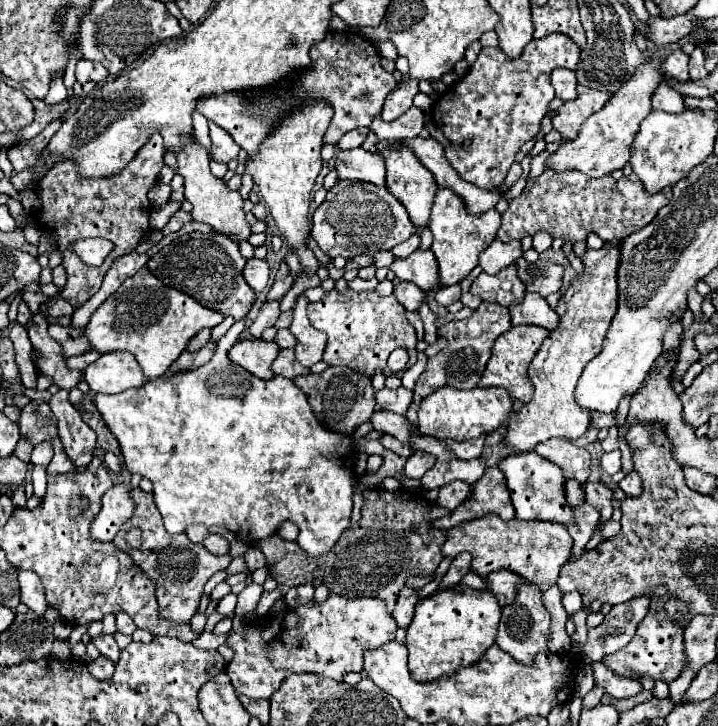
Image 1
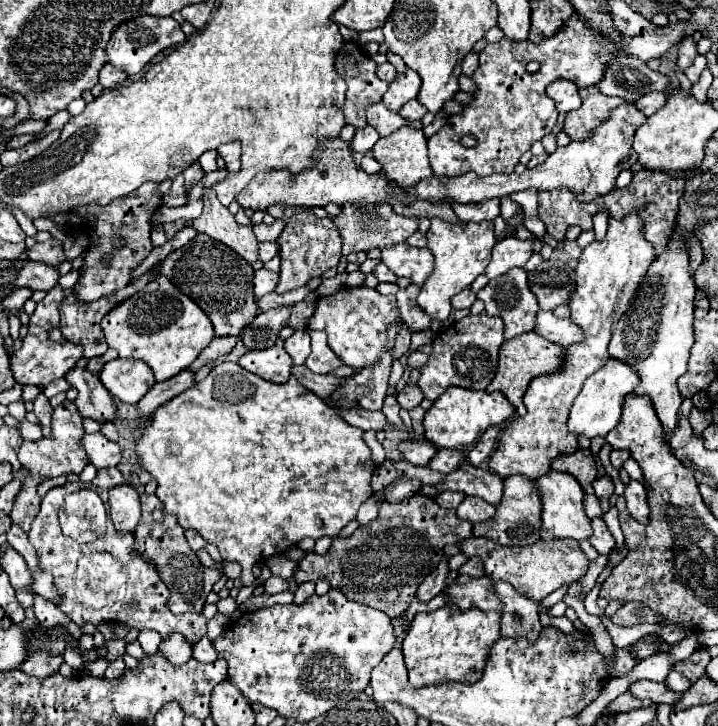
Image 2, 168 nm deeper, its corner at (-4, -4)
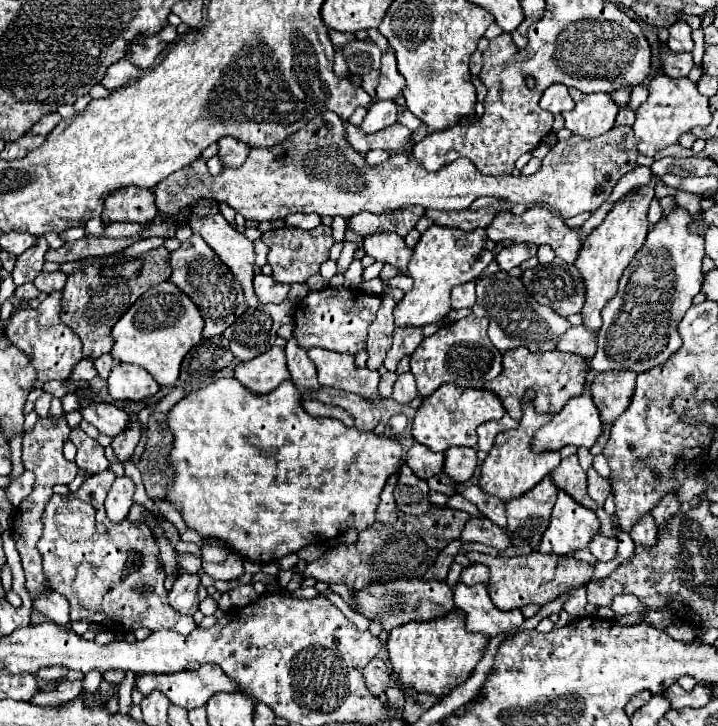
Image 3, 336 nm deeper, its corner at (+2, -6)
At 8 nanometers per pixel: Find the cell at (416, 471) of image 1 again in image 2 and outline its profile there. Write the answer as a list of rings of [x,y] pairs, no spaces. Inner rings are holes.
[[[440,448],[438,454],[434,456],[434,460],[428,464],[430,470],[442,472],[442,474],[450,474],[454,470],[458,470],[458,466],[466,460],[466,454],[462,450],[444,450]]]

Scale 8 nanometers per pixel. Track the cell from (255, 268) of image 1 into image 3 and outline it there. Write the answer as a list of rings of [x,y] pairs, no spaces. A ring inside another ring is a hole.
[[[256,274],[254,276],[254,290],[256,290],[258,300],[262,304],[268,304],[268,302],[282,302],[288,296],[290,286],[288,284],[278,284],[272,276]]]

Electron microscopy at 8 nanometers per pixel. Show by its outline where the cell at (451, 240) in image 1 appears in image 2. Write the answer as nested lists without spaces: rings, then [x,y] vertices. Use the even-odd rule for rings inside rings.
[[[432,218],[432,226],[426,234],[428,248],[434,254],[434,270],[426,278],[422,292],[416,298],[416,304],[434,320],[446,320],[452,306],[450,298],[458,294],[460,290],[468,288],[476,276],[484,274],[488,262],[490,262],[490,252],[496,244],[494,238],[494,224],[492,222],[482,222],[482,224],[448,224],[440,218]]]

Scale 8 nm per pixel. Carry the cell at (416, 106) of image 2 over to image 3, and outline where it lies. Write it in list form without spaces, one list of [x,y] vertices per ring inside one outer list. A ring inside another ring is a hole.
[[[378,100],[368,110],[364,122],[360,124],[360,130],[364,134],[374,134],[374,132],[378,132],[382,128],[388,128],[388,126],[396,124],[398,122],[398,116],[400,116],[400,106],[398,104],[394,104],[392,100],[386,100],[386,102],[380,102]]]

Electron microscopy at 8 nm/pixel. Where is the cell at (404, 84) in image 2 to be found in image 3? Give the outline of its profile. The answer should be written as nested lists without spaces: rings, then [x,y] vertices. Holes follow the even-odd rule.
[[[392,48],[382,56],[382,66],[380,66],[380,84],[376,88],[376,98],[378,100],[394,100],[396,96],[402,94],[406,86],[404,76],[396,70],[396,58]]]

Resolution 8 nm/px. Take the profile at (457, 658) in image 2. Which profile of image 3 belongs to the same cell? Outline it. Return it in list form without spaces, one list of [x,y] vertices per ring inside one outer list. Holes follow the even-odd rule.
[[[456,608],[444,618],[428,622],[408,622],[392,628],[392,632],[388,634],[386,648],[390,652],[394,674],[404,686],[414,688],[416,692],[428,692],[442,698],[470,678],[474,666],[484,656],[488,642],[488,636],[466,630],[466,616]]]

